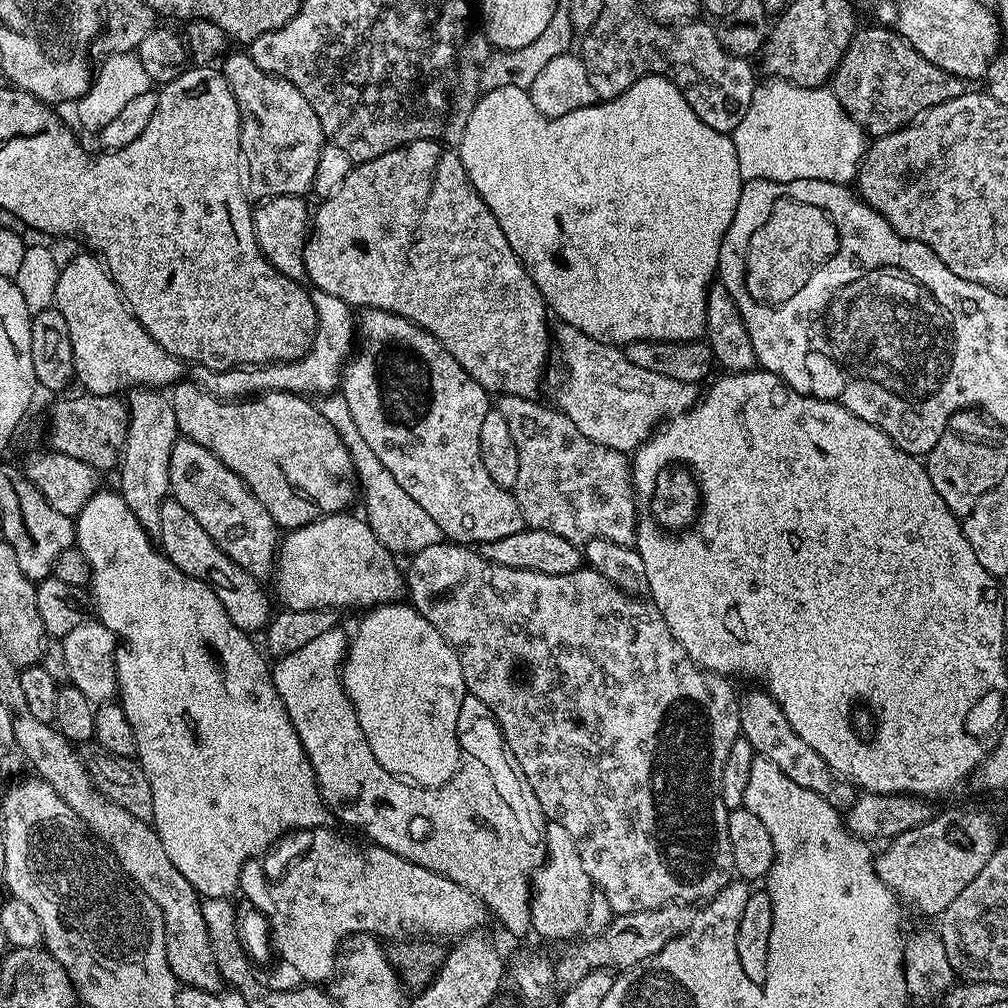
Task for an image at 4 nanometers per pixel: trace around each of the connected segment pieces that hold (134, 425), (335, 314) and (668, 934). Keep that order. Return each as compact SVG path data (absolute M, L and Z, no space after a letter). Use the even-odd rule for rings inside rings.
M133 388L127 393L128 429L124 448L120 452L120 497L130 506L132 519L137 520L149 534L159 533L162 502L170 493L170 450L178 439L171 399L155 388Z
M318 291L312 292L312 301L316 311L316 337L303 360L294 360L290 364L254 366L249 370L241 366L229 368L227 372L211 372L209 368L196 366L191 369L191 379L204 391L211 392L221 400L248 398L253 394L266 392L335 393L342 384L342 369L353 355L354 337L357 335L358 328L354 323L354 316L352 320L353 309L348 301L334 298L334 294Z
M673 902L664 904L649 912L621 912L613 915L610 926L605 932L589 935L588 941L581 948L568 952L560 961L555 961L555 983L567 990L574 982L582 982L586 974L599 968L623 970L638 966L638 962L646 962L646 958L654 958L666 942L678 938L692 925L693 909L687 903Z

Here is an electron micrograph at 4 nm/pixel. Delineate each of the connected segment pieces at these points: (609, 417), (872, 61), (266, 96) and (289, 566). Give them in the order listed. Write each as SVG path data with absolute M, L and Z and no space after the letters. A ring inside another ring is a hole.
M557 323L554 344L560 347L560 360L564 363L564 373L556 388L555 407L570 418L590 442L598 442L598 446L610 446L610 450L625 454L635 453L665 420L682 414L697 402L697 385L642 370L634 366L617 345L598 342L574 326Z
M887 26L861 27L852 35L848 49L840 59L835 72L832 73L830 87L838 98L838 102L846 110L851 120L859 124L869 137L879 138L896 132L904 125L912 123L928 109L938 106L942 102L950 102L966 91L965 81L960 77L942 70L942 66L934 66L914 46L907 44L904 39Z
M229 51L222 60L222 71L240 111L240 154L246 169L246 191L249 197L263 202L273 196L307 197L312 192L314 170L318 170L318 154L325 146L324 131L314 114L314 106L302 98L302 94L290 82L280 76L272 76L266 70L254 66L247 51Z
M347 511L334 512L330 516L321 516L301 528L293 528L288 536L279 541L278 555L275 557L276 588L280 591L280 600L289 612L294 610L341 610L340 608L360 608L371 610L382 604L397 603L406 592L406 576L396 565L397 557L378 540L374 530L359 515L348 516Z

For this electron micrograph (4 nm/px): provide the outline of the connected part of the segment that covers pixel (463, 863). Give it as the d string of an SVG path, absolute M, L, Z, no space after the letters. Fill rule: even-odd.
M337 626L326 630L326 634L313 638L306 646L294 650L294 654L279 657L270 668L276 694L282 698L286 714L294 730L298 730L298 738L310 758L321 800L333 817L337 816L344 824L357 824L372 839L369 841L375 847L390 850L426 870L450 878L474 894L491 915L493 912L500 919L501 926L510 935L529 935L532 932L534 877L546 855L545 825L540 824L541 813L517 779L518 772L506 751L504 735L486 702L467 695L459 711L458 734L464 737L461 752L464 772L460 771L460 776L456 776L448 788L443 788L444 792L415 792L413 788L400 788L400 784L392 780L394 774L387 772L378 758L374 758L374 750L370 750L362 726L358 726L358 714L344 689L342 669L350 640L347 635L344 637L342 628Z

